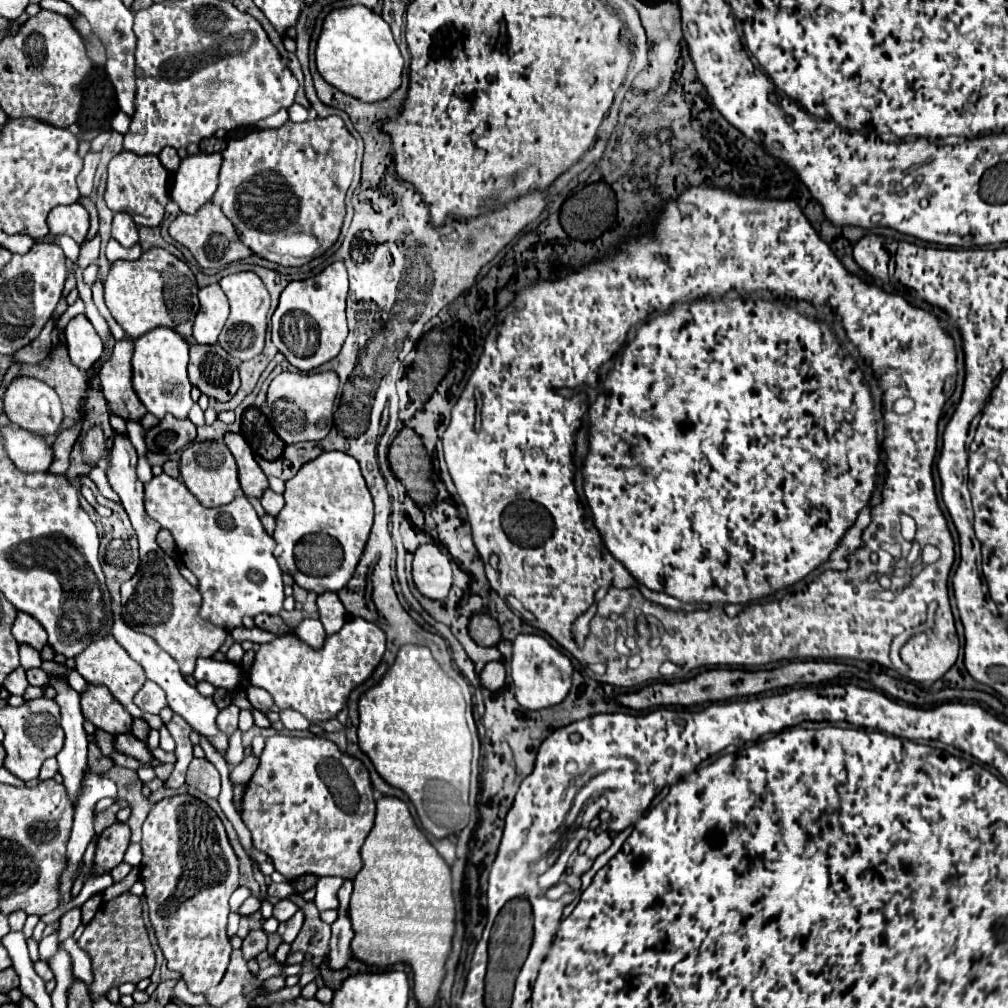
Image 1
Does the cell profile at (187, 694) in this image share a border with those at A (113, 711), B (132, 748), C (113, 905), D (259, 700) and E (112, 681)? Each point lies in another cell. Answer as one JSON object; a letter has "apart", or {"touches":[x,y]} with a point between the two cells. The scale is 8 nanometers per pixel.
{"A":"apart","B":"apart","C":"apart","D":"apart","E":{"touches":[129,655]}}

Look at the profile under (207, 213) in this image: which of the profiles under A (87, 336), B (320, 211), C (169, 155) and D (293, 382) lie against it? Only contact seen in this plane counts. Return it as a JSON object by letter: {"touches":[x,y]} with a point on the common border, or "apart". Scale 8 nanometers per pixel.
{"A":"apart","B":{"touches":[232,225]},"C":"apart","D":"apart"}

